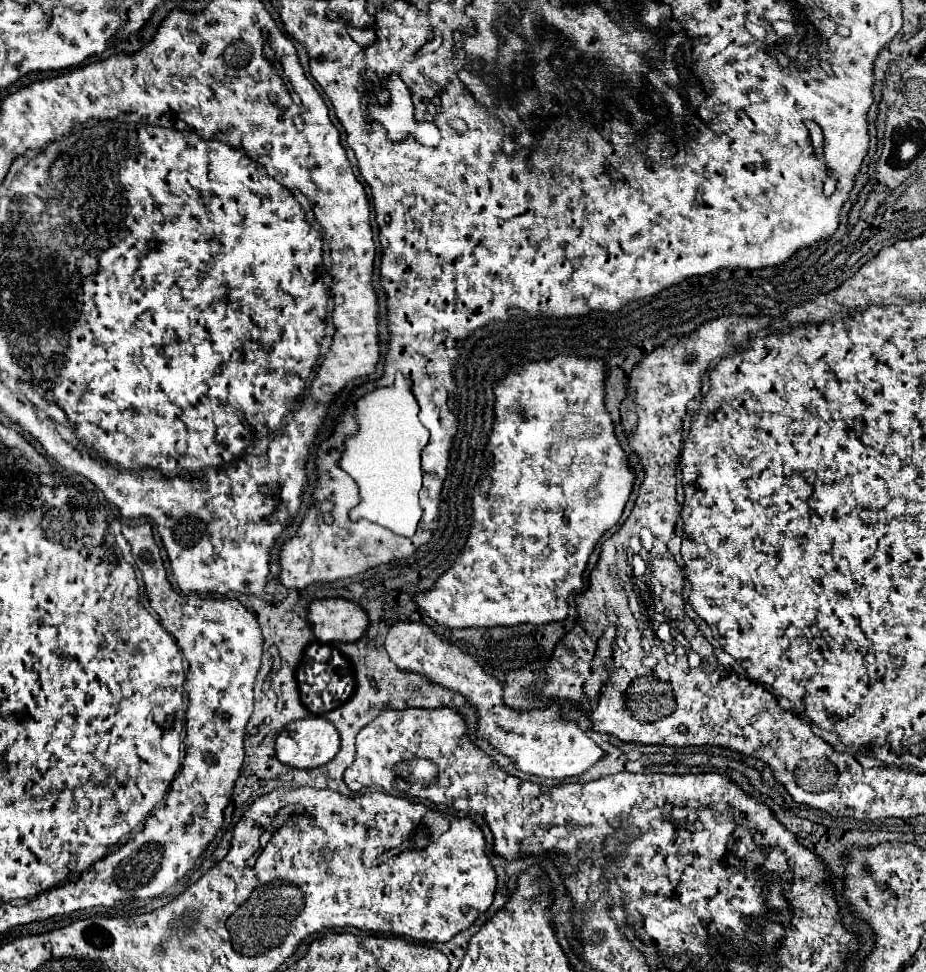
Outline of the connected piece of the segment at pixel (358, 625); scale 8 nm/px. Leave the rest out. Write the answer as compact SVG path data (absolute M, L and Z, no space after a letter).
M320 598L308 606L308 626L318 642L352 642L366 632L368 616L344 598Z

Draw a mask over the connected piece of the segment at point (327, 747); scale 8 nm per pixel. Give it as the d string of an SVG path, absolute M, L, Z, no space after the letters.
M308 716L286 724L276 738L276 758L292 768L316 768L330 762L340 750L340 736L334 724L322 716Z

